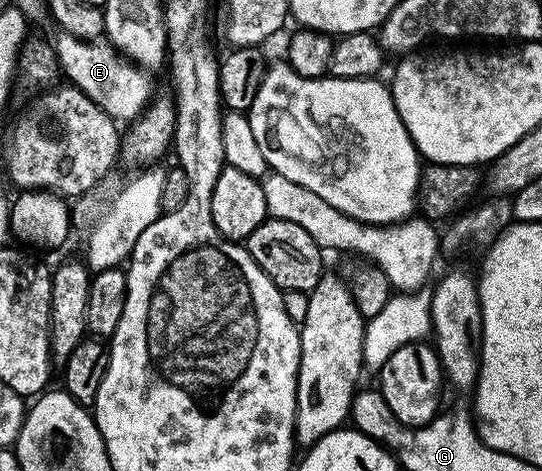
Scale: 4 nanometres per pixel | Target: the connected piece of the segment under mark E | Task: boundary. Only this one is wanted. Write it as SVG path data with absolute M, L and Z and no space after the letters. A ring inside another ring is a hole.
M60 31L54 39L56 59L60 63L63 78L71 86L90 98L115 121L131 121L152 102L152 79L147 70L137 67L130 59L124 58L107 41L81 41L70 33Z

